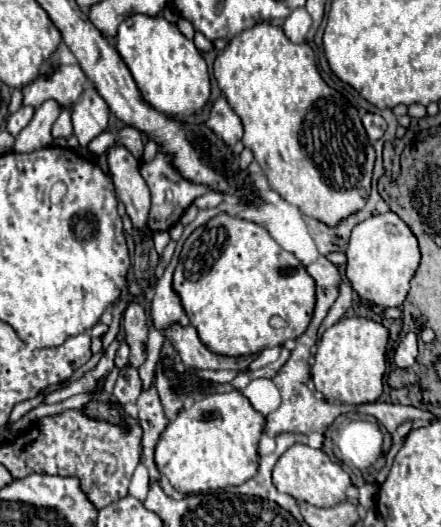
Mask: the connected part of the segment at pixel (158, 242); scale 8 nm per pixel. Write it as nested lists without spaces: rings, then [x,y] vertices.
[[[158,231],[158,233],[152,235],[152,239],[154,239],[154,247],[156,247],[156,253],[158,253],[158,259],[162,259],[162,251],[170,241],[170,233],[168,231]]]

